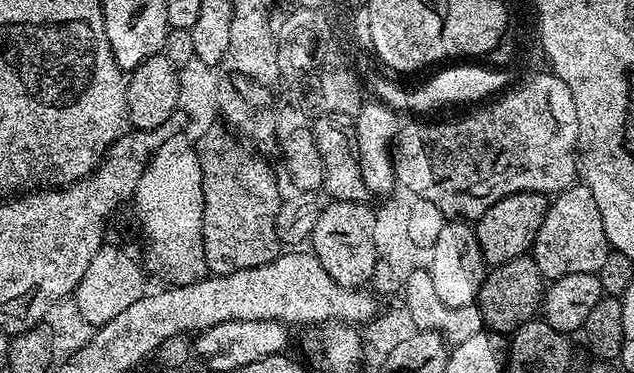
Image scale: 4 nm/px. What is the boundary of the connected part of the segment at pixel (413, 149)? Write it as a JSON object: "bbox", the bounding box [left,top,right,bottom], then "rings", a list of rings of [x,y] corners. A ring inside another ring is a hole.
{"bbox":[393,79,579,222],"rings":[[[534,79],[533,83],[530,84],[521,84],[519,83],[517,86],[511,87],[509,91],[505,94],[499,95],[497,99],[493,102],[487,103],[485,106],[487,108],[482,108],[479,112],[474,112],[471,116],[466,116],[463,120],[446,120],[443,124],[410,124],[408,123],[401,129],[401,135],[398,137],[396,141],[396,151],[393,153],[393,162],[394,162],[394,170],[395,170],[395,178],[399,185],[407,188],[408,191],[411,192],[411,197],[418,197],[420,199],[427,199],[433,203],[433,205],[438,206],[440,210],[443,211],[443,214],[447,218],[461,218],[467,222],[477,221],[479,216],[484,215],[484,213],[488,210],[488,206],[492,206],[496,202],[500,202],[500,198],[504,198],[505,196],[511,196],[512,194],[516,194],[517,192],[540,192],[543,194],[557,194],[559,192],[563,192],[564,189],[569,188],[571,184],[575,183],[576,180],[576,153],[579,151],[578,146],[578,123],[576,122],[576,114],[574,113],[573,104],[570,102],[570,94],[567,91],[568,86],[564,82],[560,82],[559,79]]]}

